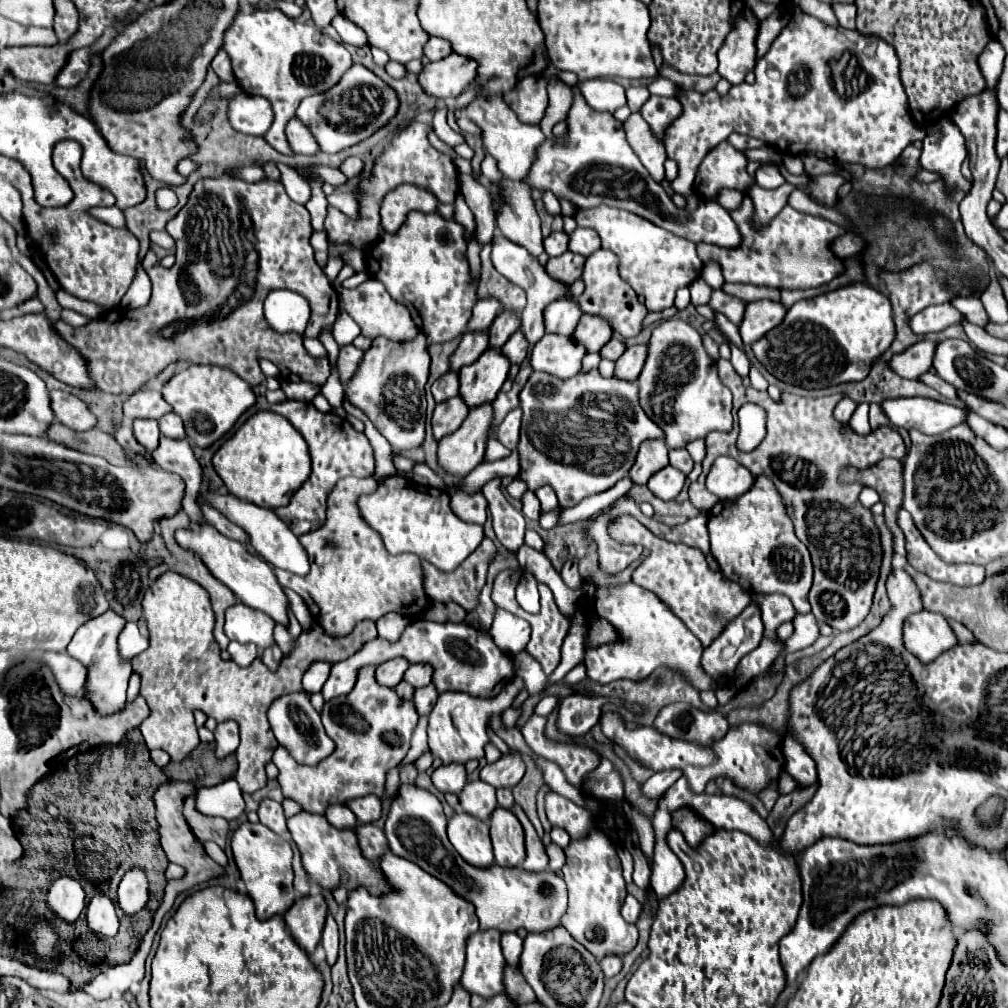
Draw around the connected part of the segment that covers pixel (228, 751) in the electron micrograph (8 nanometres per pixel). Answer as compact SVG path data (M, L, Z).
M233 720L217 724L215 728L215 758L223 760L231 756L239 746L239 726Z

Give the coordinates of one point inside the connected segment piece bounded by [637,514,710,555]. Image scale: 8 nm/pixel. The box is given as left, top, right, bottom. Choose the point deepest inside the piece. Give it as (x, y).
(694, 533)

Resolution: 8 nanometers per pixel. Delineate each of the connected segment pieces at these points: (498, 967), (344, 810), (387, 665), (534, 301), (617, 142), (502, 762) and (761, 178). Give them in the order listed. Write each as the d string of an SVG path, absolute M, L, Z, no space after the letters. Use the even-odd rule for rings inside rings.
M475 932L467 940L467 964L461 976L461 984L483 998L503 994L501 972L505 968L505 958L499 944L501 932Z
M331 804L325 810L325 818L329 820L329 824L333 824L335 828L353 828L353 824L357 824L353 812L345 806L345 804Z
M397 658L397 660L389 660L389 662L383 662L381 666L377 666L377 672L375 672L375 678L381 686L387 686L387 688L393 688L397 682L401 682L403 678L403 672L409 668L409 662Z
M495 234L491 240L491 258L493 258L493 266L499 274L503 274L505 278L509 278L513 284L521 286L527 292L527 308L525 308L525 312L521 312L521 328L519 330L523 332L525 340L529 342L529 354L531 354L537 340L541 340L541 336L545 334L545 328L541 324L543 308L559 298L569 298L569 290L567 290L567 286L551 280L547 276L545 268L537 260L533 260L533 256L529 256L529 252L525 252L525 248L505 240L505 236L501 236L501 234Z
M573 86L573 104L567 112L567 134L563 138L545 140L535 154L533 166L525 182L531 190L553 192L557 198L569 200L577 208L593 208L597 204L609 204L613 208L623 208L645 216L653 224L663 230L673 232L685 240L695 244L715 244L723 248L735 248L741 244L741 234L731 220L729 212L721 208L717 202L701 200L695 210L687 210L687 206L679 208L665 192L665 188L655 182L649 172L645 172L643 164L637 160L629 142L625 140L623 122L619 122L609 112L593 110L579 86Z
M517 750L503 754L497 762L481 768L481 780L495 788L513 788L525 774L525 762Z
M763 164L757 172L755 172L755 182L761 186L761 188L767 188L767 190L773 190L773 188L779 188L785 178L779 170L777 164Z

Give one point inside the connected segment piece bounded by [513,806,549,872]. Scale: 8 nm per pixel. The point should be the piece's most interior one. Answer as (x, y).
(536, 859)

